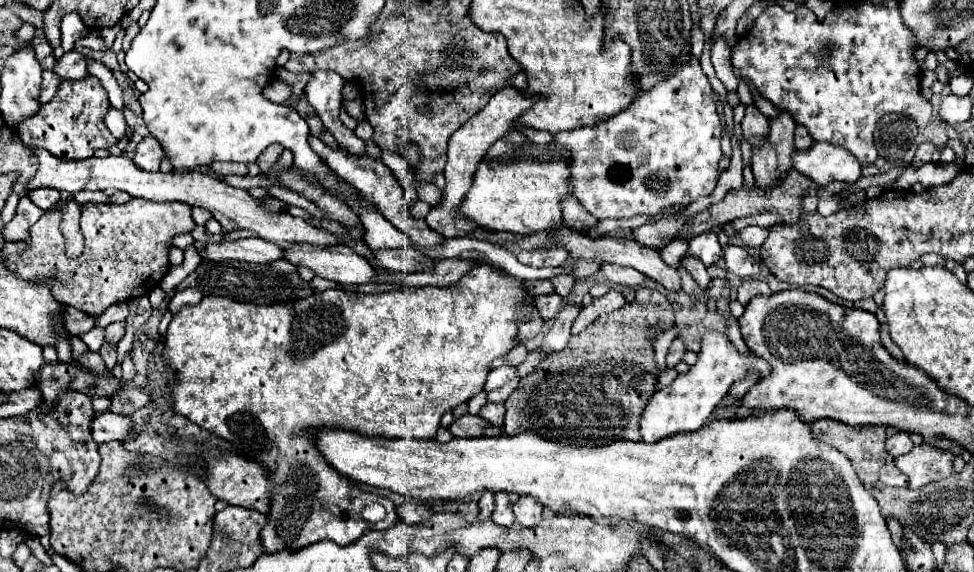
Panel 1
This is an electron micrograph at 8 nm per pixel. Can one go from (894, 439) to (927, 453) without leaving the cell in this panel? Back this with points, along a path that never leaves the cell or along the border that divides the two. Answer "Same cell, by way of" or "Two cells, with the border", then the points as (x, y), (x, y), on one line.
Two cells, with the border (895, 458), (910, 454), (911, 450), (914, 450), (914, 446)

